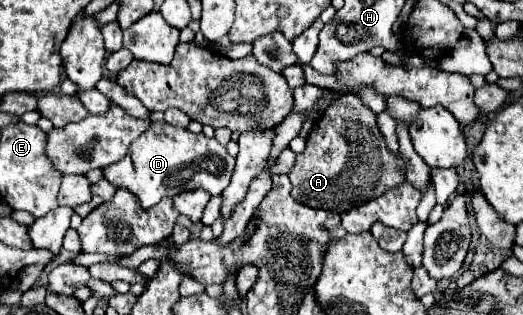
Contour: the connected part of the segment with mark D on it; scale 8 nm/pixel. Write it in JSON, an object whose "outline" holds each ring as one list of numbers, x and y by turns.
{"outline":[[153,121,149,129,131,143,131,149,119,163,103,169,103,177,117,189,121,187,131,191,141,201,143,209,149,209,163,197,175,197,193,189,205,189,211,195,221,195,231,181,233,169,235,159,221,143,217,143,217,139,209,139,203,133,195,135,165,121]]}

